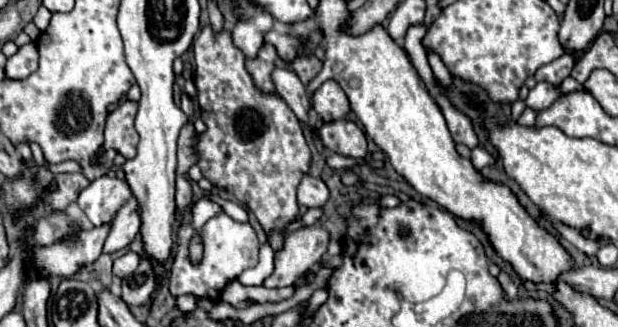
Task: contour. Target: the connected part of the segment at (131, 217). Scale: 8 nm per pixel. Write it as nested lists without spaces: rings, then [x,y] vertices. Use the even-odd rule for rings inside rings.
[[[132,197],[116,215],[114,219],[114,225],[110,229],[110,235],[106,237],[104,241],[104,253],[114,253],[114,251],[120,251],[124,247],[128,247],[134,237],[138,235],[140,231],[140,217],[138,217],[138,211],[136,211],[138,203],[136,199]]]

